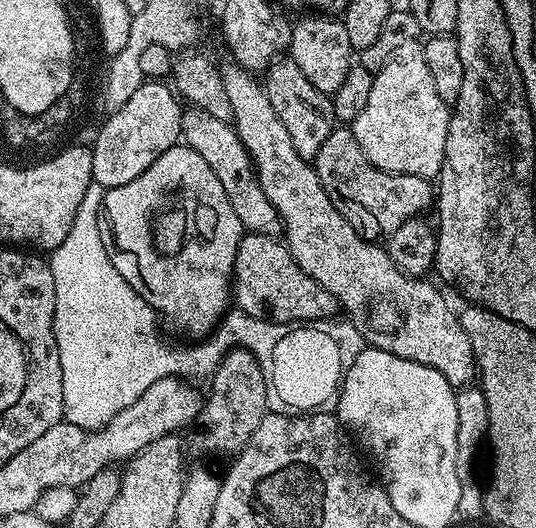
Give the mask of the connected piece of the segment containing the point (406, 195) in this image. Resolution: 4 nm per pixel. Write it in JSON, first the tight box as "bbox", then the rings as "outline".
{"bbox":[312,125,436,241],"outline":[[[346,125],[335,126],[332,133],[320,145],[320,153],[312,161],[314,171],[324,185],[324,193],[336,205],[336,209],[357,229],[363,239],[371,241],[389,237],[404,221],[417,219],[422,211],[431,210],[436,191],[431,180],[411,175],[397,175],[380,169],[368,161],[360,141],[356,141],[353,130]]]}

